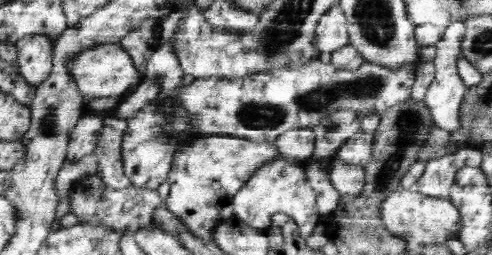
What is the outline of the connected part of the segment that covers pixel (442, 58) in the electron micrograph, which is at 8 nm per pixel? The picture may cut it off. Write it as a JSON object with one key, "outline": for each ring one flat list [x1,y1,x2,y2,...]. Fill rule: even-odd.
{"outline":[[465,20,453,21,444,32,442,39,436,43,436,54,432,65,434,65,434,75,430,85,426,87,426,94,422,99,422,106,426,108,432,123,436,127,452,131,458,127,459,111,461,109,464,97,468,93,469,87,459,76,456,60,460,57,461,41,465,30]]}

